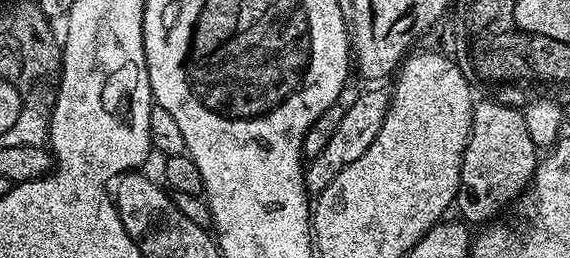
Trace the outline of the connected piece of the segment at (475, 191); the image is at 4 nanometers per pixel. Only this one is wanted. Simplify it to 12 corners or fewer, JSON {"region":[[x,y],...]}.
{"region":[[472,109],[455,211],[497,219],[531,184],[538,149],[523,111]]}

